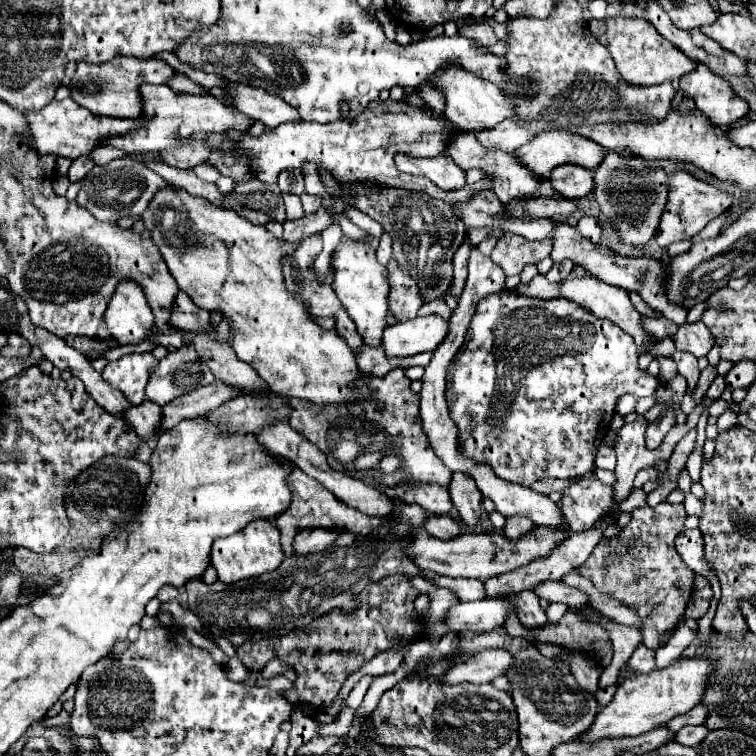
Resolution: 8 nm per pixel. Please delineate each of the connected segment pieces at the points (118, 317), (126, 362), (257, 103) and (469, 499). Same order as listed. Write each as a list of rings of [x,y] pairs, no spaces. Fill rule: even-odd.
[[[120,282],[106,310],[106,328],[120,344],[140,344],[154,328],[154,314],[142,288],[134,282]]]
[[[126,354],[116,362],[108,362],[102,378],[116,386],[130,404],[140,404],[144,400],[144,388],[148,384],[148,370],[158,364],[158,360],[150,354]]]
[[[228,82],[222,90],[234,100],[234,106],[242,114],[264,122],[268,128],[276,128],[282,122],[298,120],[298,112],[290,104],[286,104],[280,96],[268,94],[262,88],[242,82]]]
[[[462,472],[452,474],[452,484],[450,484],[450,498],[468,528],[476,528],[480,524],[480,504],[482,504],[482,494],[478,492],[474,480]]]

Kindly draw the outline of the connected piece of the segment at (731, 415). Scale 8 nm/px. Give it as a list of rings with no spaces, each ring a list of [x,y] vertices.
[[[726,410],[720,418],[718,418],[718,432],[726,432],[728,428],[732,428],[736,424],[736,412]]]

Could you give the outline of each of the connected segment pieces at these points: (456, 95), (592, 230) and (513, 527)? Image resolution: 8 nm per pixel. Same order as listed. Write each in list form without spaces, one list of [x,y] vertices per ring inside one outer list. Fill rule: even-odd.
[[[450,66],[442,70],[438,80],[434,80],[442,90],[446,98],[446,118],[460,130],[468,132],[478,132],[478,130],[488,130],[500,124],[502,120],[518,120],[516,114],[516,104],[508,100],[492,82],[472,76],[470,72],[464,72],[462,68]]]
[[[590,216],[580,218],[580,220],[578,220],[578,224],[576,224],[576,230],[578,230],[584,238],[590,238],[590,240],[594,240],[594,242],[598,242],[598,240],[602,238],[598,220],[596,220],[596,218],[590,218]]]
[[[507,517],[504,534],[506,534],[508,538],[518,538],[518,536],[522,536],[522,534],[526,534],[526,532],[531,532],[535,526],[536,525],[526,517]]]

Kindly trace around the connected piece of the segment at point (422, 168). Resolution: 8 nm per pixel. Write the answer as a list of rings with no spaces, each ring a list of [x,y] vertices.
[[[404,154],[396,156],[396,166],[400,172],[426,176],[442,190],[456,190],[466,184],[466,172],[454,164],[454,160],[444,156],[434,158],[410,158]]]

